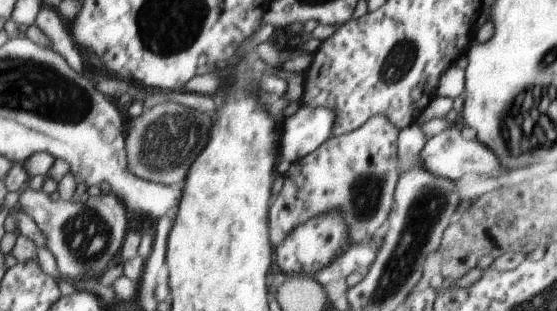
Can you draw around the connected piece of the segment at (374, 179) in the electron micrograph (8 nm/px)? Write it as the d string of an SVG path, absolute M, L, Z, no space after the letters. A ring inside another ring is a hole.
M385 116L371 117L349 134L329 138L313 153L291 163L283 188L275 198L275 228L281 226L285 239L291 230L309 218L339 208L349 226L349 240L368 241L378 235L390 216L399 178L397 138L401 128Z

